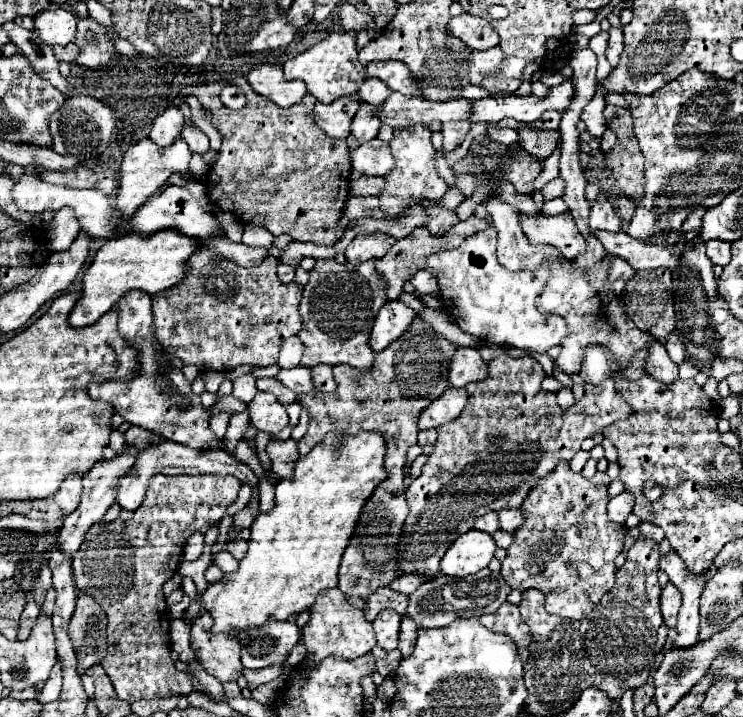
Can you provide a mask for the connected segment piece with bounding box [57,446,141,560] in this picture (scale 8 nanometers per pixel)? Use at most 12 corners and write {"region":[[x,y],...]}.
{"region":[[129,446],[83,476],[83,498],[57,546],[69,560],[115,502],[117,482],[141,454]]}

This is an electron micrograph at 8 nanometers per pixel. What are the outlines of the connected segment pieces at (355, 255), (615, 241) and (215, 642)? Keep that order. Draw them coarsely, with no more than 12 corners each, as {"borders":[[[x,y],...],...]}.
{"borders":[[[389,234],[357,236],[347,262],[379,260],[395,244]],[[593,232],[609,254],[637,272],[675,270],[691,246],[639,242],[627,232]],[[191,578],[183,592],[199,600],[191,648],[207,674],[221,682],[243,674],[239,640],[211,634],[211,616]]]}

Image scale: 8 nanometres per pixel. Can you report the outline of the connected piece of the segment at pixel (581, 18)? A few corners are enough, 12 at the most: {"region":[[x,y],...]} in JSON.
{"region":[[581,9],[573,12],[575,25],[594,21],[593,10]]}

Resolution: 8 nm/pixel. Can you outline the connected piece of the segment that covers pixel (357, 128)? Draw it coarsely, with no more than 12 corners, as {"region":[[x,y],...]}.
{"region":[[363,104],[353,118],[353,136],[369,142],[381,128],[383,106]]}

